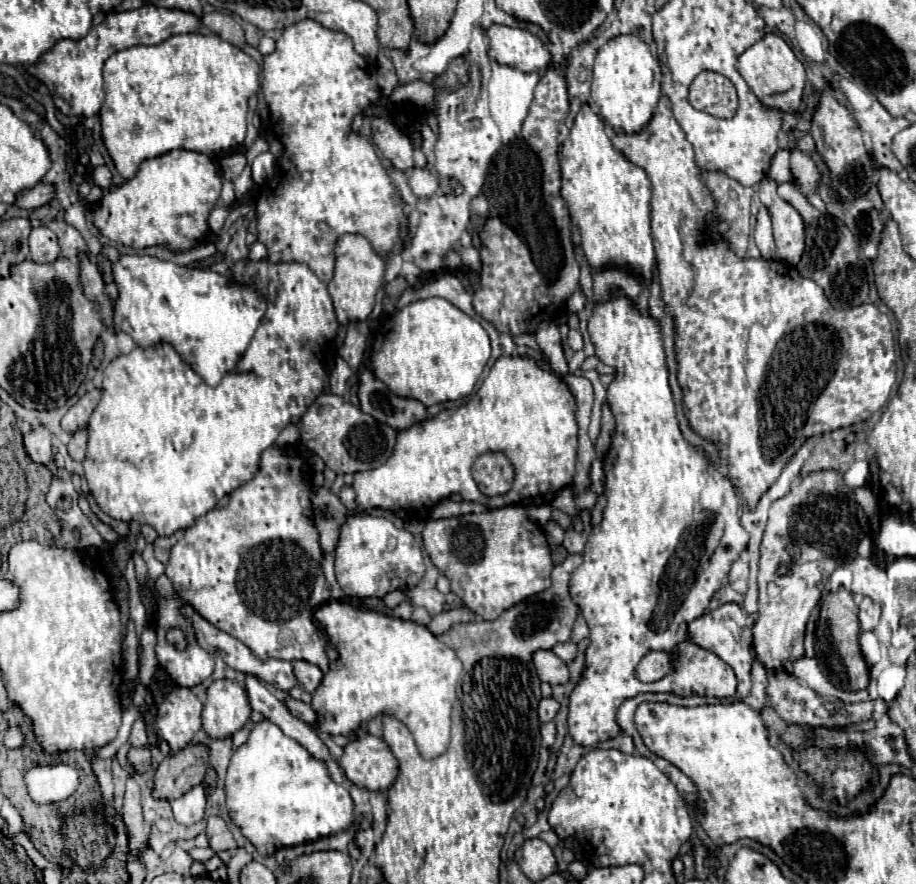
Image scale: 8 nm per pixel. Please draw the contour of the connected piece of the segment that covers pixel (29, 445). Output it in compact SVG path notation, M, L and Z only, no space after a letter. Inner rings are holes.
M44 426L24 434L24 446L34 462L48 464L52 460L52 434Z

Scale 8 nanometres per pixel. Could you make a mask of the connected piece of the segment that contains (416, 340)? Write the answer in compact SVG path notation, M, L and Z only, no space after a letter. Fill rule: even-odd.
M428 298L398 310L382 326L374 340L368 368L396 396L422 400L428 408L468 396L482 376L488 358L490 338L480 322L444 298Z

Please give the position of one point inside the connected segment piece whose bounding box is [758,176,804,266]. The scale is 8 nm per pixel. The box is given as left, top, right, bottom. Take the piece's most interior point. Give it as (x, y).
(788, 225)

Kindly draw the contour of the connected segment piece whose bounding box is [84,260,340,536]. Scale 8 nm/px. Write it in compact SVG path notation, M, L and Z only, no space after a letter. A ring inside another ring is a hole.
M240 260L232 266L232 282L236 284L250 284L256 286L262 296L266 296L266 304L268 310L260 322L260 328L254 334L254 340L250 344L250 348L246 350L246 354L242 356L242 360L238 362L234 372L228 372L222 382L214 388L208 386L196 372L194 368L168 344L168 342L158 342L154 346L148 348L140 348L136 346L130 354L122 354L118 358L114 358L106 372L104 372L104 388L102 388L102 398L96 406L96 410L92 412L87 426L88 442L86 448L86 458L84 458L84 472L86 472L86 480L90 486L90 492L94 496L94 500L98 502L98 506L112 516L114 520L122 520L122 522L140 522L140 524L148 524L152 526L158 536L172 536L176 530L186 530L190 528L190 524L194 524L194 520L202 518L206 512L210 512L220 498L228 496L230 492L234 492L234 488L238 488L238 484L246 484L246 480L250 480L250 476L254 476L254 472L258 472L258 460L260 454L274 444L274 440L278 438L278 434L292 422L298 422L306 408L318 398L318 394L324 390L324 364L322 364L322 352L320 346L324 344L324 340L328 338L336 338L338 332L338 320L334 314L334 306L330 300L330 294L326 290L326 284L322 284L318 280L318 276L314 276L314 272L310 272L310 268L306 268L306 264L298 264L298 262L288 262L288 264L272 264L268 260Z

